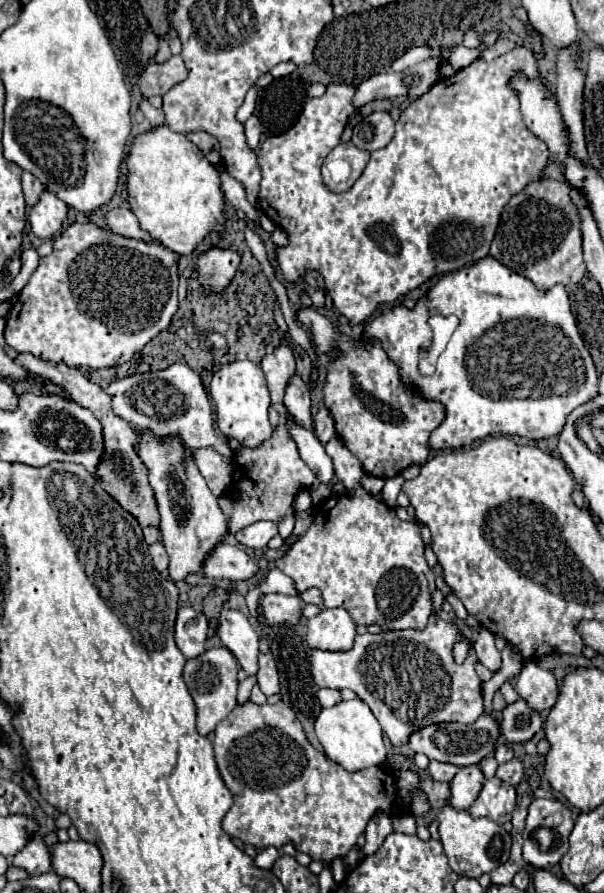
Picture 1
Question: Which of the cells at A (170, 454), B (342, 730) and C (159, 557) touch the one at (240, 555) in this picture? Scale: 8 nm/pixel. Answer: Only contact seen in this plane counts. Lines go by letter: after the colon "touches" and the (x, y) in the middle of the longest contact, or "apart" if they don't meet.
A: touches (210, 555)
B: apart
C: apart

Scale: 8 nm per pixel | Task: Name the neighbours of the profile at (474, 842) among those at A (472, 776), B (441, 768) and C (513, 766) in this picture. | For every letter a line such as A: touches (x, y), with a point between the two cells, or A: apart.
A: touches (456, 809)
B: apart
C: apart

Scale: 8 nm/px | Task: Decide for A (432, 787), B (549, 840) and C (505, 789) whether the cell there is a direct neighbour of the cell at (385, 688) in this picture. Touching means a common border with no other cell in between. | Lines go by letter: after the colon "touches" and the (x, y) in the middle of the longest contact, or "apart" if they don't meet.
A: apart
B: apart
C: apart

